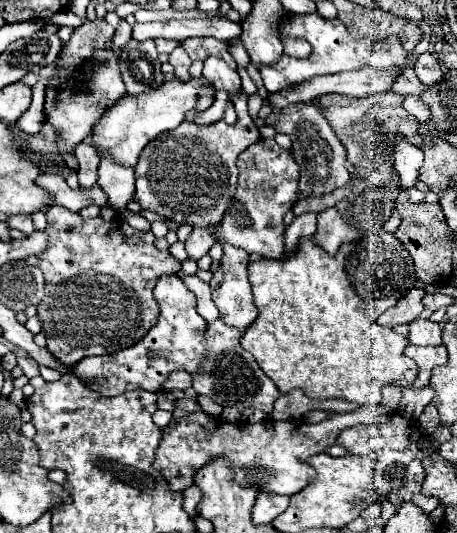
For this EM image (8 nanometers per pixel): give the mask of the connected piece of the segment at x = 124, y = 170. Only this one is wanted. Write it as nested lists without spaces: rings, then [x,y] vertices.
[[[104,150],[100,154],[100,168],[98,168],[98,186],[108,196],[108,202],[114,208],[124,208],[128,200],[132,200],[134,194],[134,168],[120,166],[118,162],[112,162]]]

